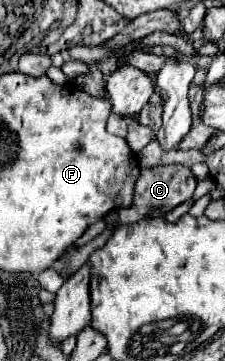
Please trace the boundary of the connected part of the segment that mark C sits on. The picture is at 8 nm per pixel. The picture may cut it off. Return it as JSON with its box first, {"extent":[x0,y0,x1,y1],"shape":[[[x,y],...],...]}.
{"extent":[119,163,197,223],"shape":[[[173,163],[173,165],[161,165],[161,167],[151,167],[151,169],[141,169],[141,175],[135,183],[135,197],[131,207],[123,207],[119,209],[119,221],[121,223],[135,223],[145,219],[147,215],[155,215],[155,213],[167,213],[173,207],[181,205],[183,201],[193,197],[197,179],[191,173],[189,167],[181,165],[181,163]]]}

